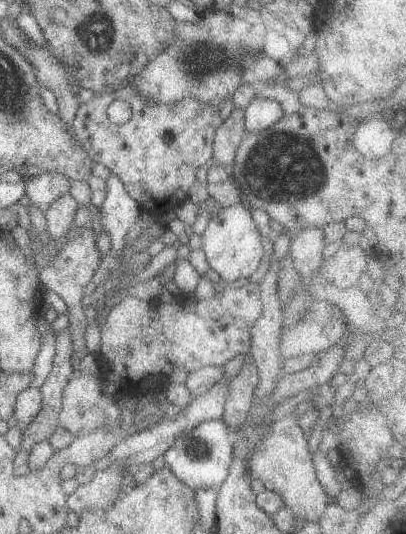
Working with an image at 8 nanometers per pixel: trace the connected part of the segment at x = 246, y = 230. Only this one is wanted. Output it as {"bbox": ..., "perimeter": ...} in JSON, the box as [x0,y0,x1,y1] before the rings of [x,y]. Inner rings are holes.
{"bbox":[201,203,264,285],"perimeter":[[[241,203],[229,207],[217,208],[210,213],[210,219],[201,233],[201,246],[207,261],[207,265],[230,285],[240,277],[253,279],[260,272],[257,267],[264,262],[264,251],[261,246],[263,237],[257,231],[257,227],[249,214],[250,210]]]}

